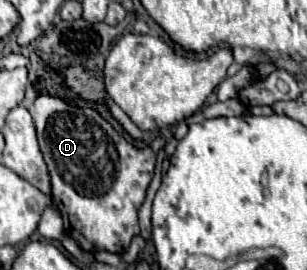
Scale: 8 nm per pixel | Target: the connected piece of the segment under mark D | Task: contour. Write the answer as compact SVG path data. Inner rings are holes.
M38 95L32 111L32 119L38 131L38 143L48 163L48 171L52 177L52 201L68 217L68 225L64 225L66 235L70 235L82 249L86 251L110 251L110 253L126 253L130 241L140 235L138 227L138 211L146 197L146 189L152 181L156 153L164 147L164 137L156 143L136 149L130 145L114 127L100 117L86 103L66 103L58 97Z

